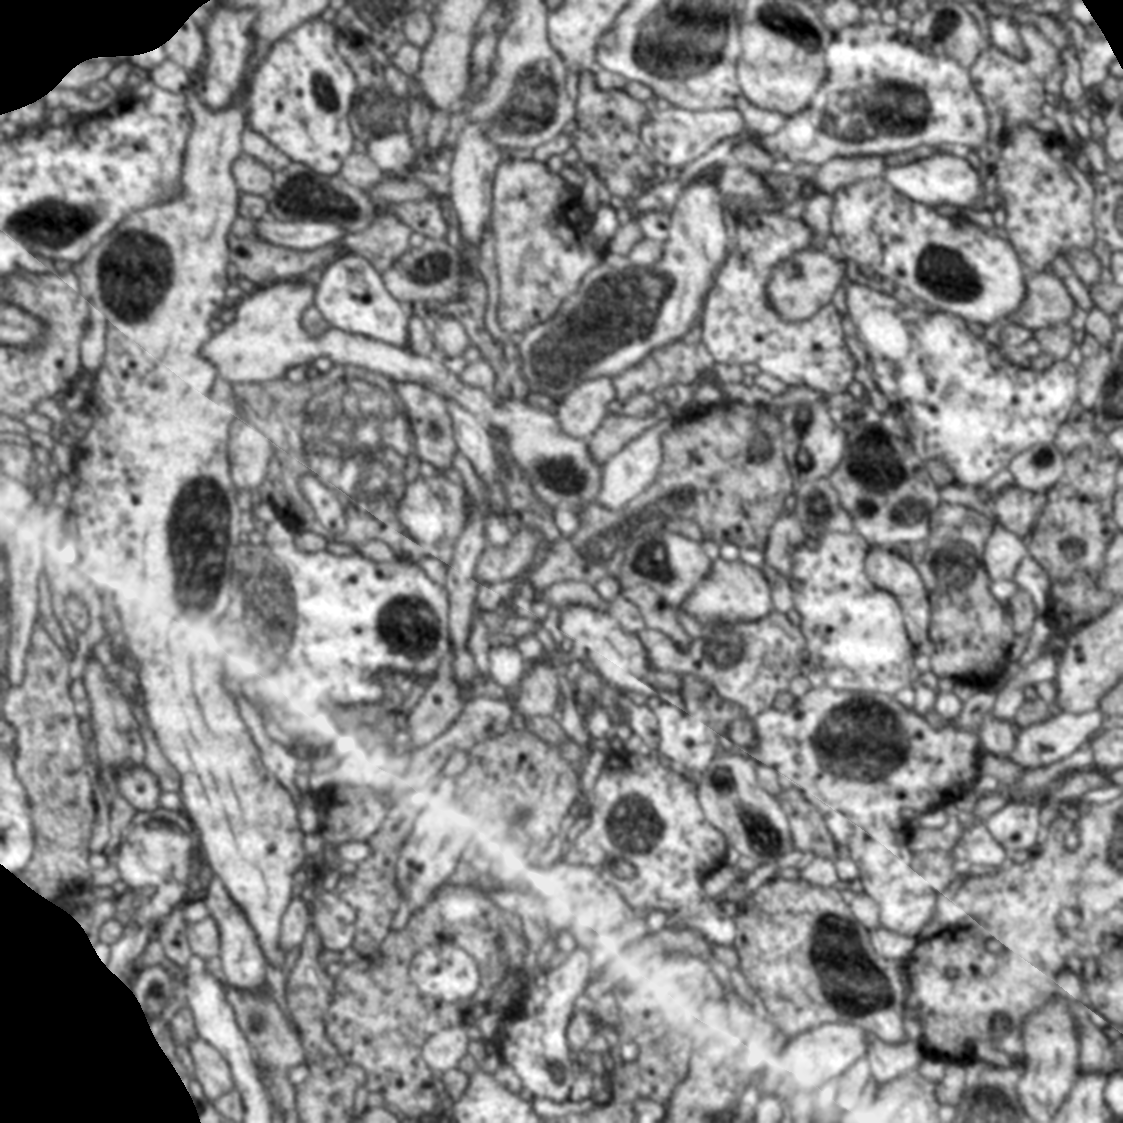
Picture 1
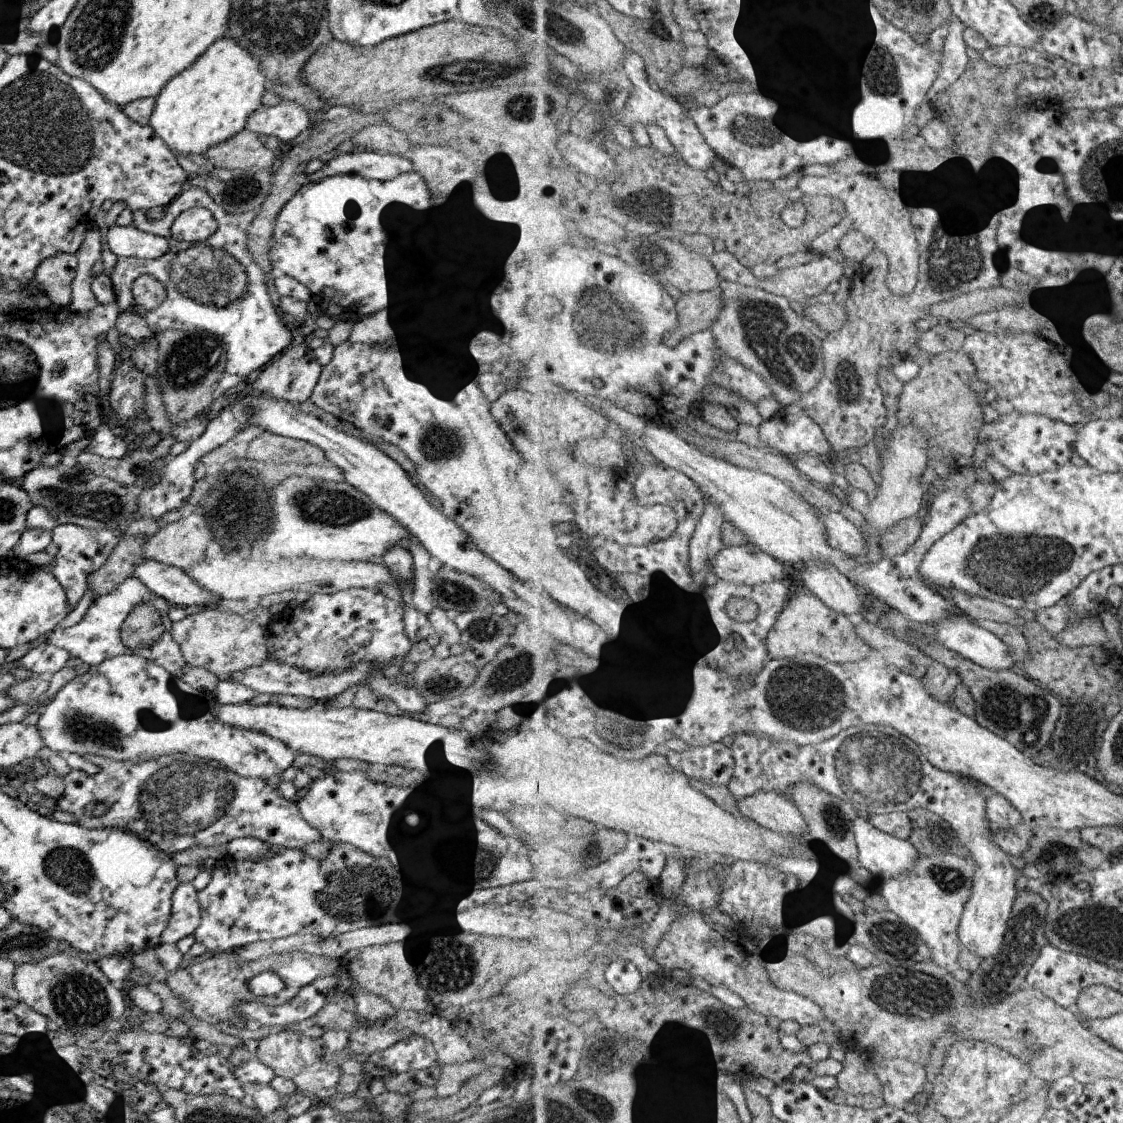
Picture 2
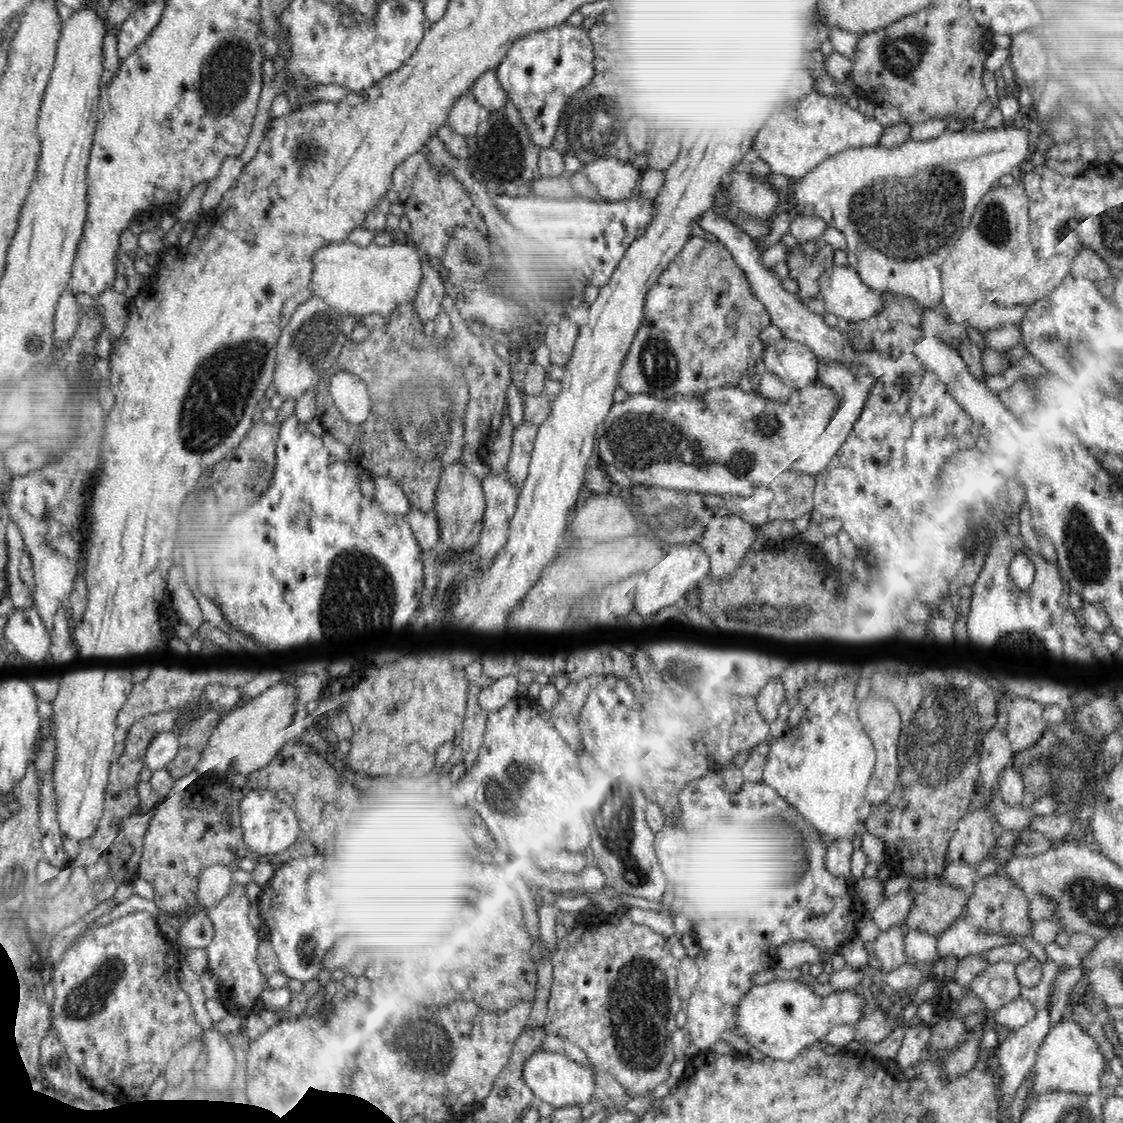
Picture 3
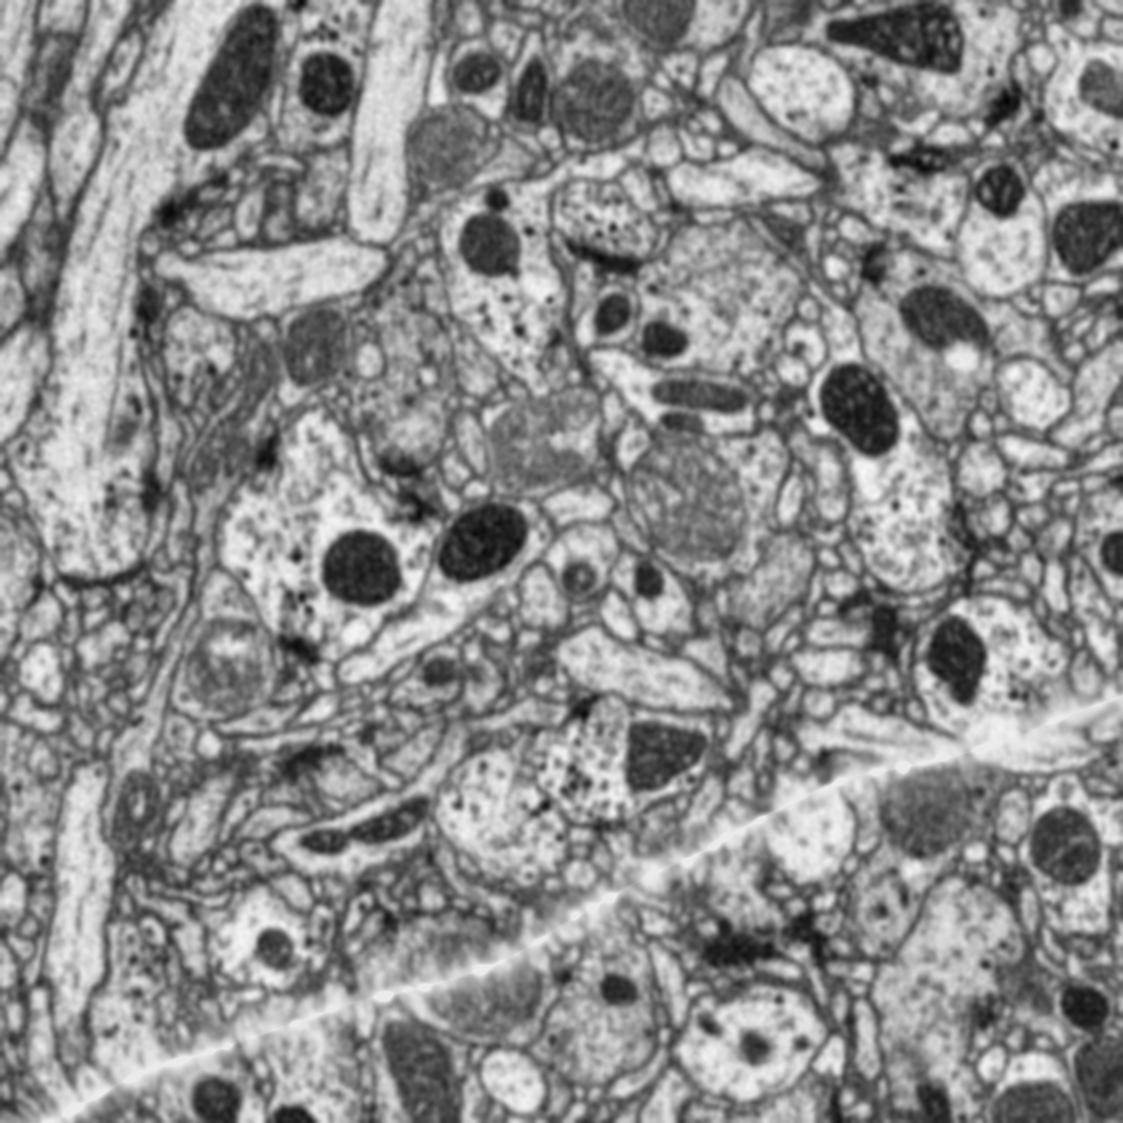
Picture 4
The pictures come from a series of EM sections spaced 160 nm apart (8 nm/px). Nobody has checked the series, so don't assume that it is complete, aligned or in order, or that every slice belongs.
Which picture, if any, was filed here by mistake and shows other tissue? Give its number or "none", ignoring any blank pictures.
2

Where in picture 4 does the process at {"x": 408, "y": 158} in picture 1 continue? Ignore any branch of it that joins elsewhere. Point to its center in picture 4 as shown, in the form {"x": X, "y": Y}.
{"x": 636, "y": 180}

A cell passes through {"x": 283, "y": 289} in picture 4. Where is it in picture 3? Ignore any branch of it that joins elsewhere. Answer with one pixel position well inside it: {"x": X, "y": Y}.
{"x": 354, "y": 281}

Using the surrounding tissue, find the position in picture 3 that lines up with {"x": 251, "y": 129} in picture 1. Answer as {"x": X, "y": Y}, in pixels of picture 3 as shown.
{"x": 483, "y": 80}

